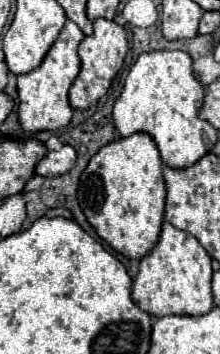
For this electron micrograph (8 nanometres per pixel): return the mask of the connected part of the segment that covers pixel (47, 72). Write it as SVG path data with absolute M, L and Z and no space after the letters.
M67 20L65 28L61 30L61 34L55 40L55 44L51 46L51 50L47 52L41 66L31 70L29 74L19 76L19 80L17 80L19 110L17 112L19 112L19 124L25 132L29 132L29 134L43 132L43 130L55 132L59 128L65 128L71 122L73 108L69 106L67 92L81 68L81 62L77 56L77 46L83 38L85 38L85 34L81 32L81 28L77 24L73 24L71 20Z

